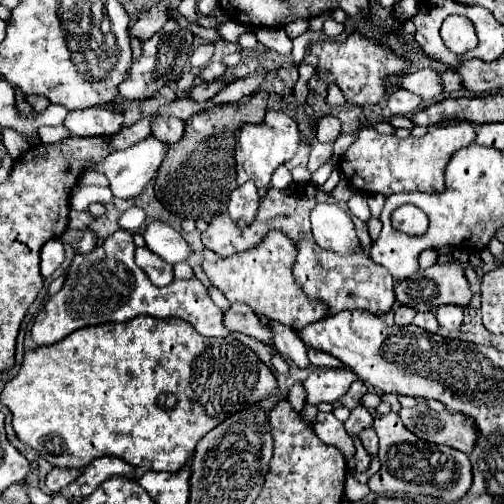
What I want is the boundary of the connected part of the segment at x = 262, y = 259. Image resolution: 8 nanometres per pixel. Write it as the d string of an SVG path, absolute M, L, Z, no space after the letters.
M268 231L268 235L254 247L254 249L246 249L242 253L236 253L228 259L218 259L214 263L210 261L202 261L202 269L206 273L206 277L212 281L214 287L218 287L226 299L230 303L246 303L258 317L268 317L268 319L274 319L274 321L280 321L282 325L298 331L310 323L316 323L320 319L326 319L330 317L330 307L324 303L324 301L318 301L318 299L310 299L304 291L302 291L302 285L294 279L294 263L296 263L296 255L298 255L298 245L296 241L292 241L290 237L286 237L282 231Z

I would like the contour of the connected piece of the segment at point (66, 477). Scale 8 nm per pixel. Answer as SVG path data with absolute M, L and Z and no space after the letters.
M54 467L52 473L46 477L46 487L50 489L50 493L58 493L60 489L64 489L72 481L76 481L80 477L80 473L82 473L80 469L60 469L60 467Z

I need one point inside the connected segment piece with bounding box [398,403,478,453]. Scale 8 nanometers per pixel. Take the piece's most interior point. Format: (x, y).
(452, 429)

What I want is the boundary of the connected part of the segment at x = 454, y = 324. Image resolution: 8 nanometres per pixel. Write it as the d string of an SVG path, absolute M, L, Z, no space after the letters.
M442 305L436 309L436 319L438 319L440 327L444 327L448 331L456 331L462 325L462 313L464 313L464 309L458 305Z

